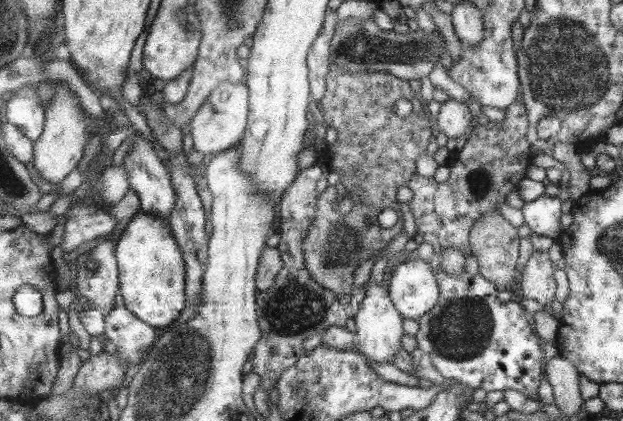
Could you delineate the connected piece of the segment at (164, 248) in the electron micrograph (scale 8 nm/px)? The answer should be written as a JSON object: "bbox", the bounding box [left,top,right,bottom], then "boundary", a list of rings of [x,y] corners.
{"bbox":[117,208,187,328],"boundary":[[[141,208],[124,226],[117,250],[123,301],[147,324],[155,328],[168,327],[173,320],[179,318],[185,308],[187,265],[184,254],[177,245],[170,225]]]}

